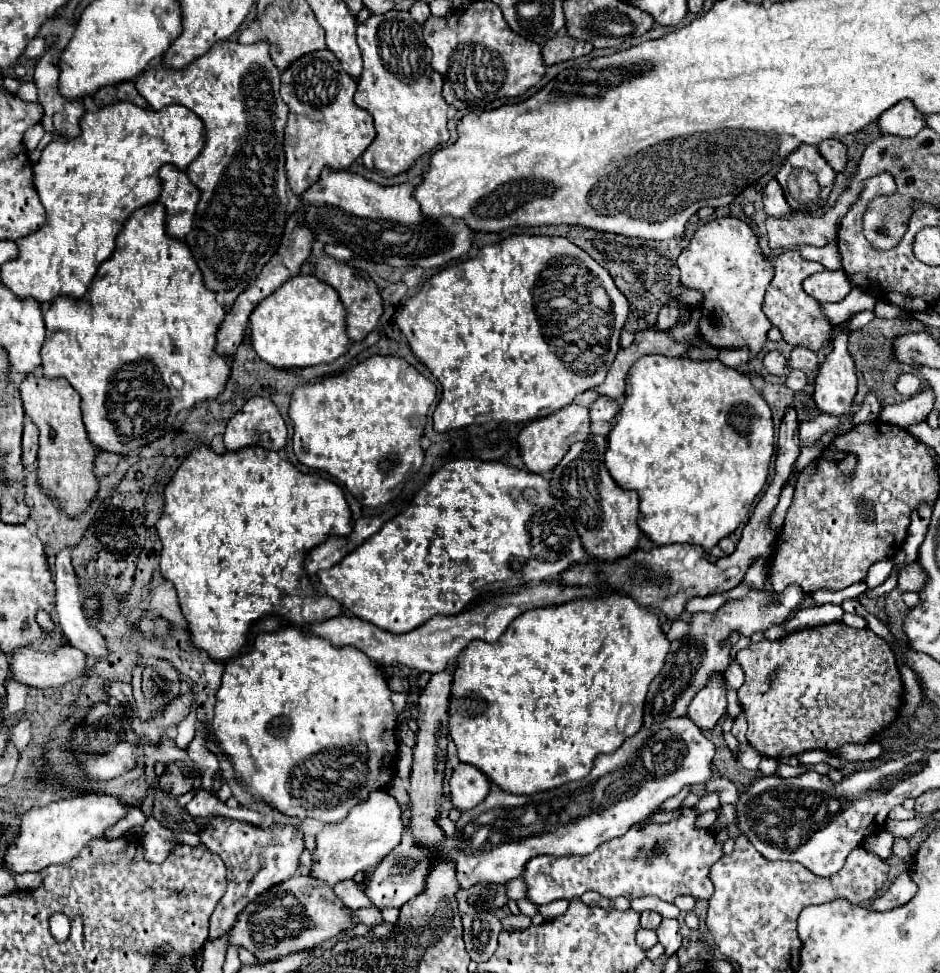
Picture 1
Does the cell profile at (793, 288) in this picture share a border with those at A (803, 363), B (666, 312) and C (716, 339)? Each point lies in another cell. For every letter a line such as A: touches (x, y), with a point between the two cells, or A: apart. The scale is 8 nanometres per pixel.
A: touches (806, 346)
B: apart
C: touches (765, 294)

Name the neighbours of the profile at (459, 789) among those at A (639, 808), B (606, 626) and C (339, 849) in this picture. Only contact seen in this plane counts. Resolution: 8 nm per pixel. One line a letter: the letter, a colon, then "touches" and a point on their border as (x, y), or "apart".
A: touches (478, 805)
B: touches (478, 769)
C: apart

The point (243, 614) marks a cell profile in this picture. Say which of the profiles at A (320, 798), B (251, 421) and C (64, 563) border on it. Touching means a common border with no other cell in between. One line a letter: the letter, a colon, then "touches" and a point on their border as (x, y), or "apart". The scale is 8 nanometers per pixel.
A: touches (236, 655)
B: touches (254, 446)
C: apart

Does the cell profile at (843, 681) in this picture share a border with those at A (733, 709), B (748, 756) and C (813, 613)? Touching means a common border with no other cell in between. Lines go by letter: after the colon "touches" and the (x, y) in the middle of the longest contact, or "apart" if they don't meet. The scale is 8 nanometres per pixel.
A: touches (739, 701)
B: touches (754, 749)
C: touches (814, 626)

